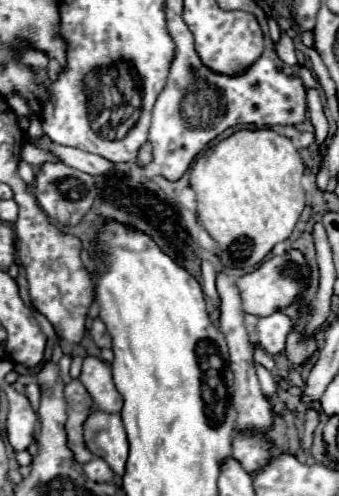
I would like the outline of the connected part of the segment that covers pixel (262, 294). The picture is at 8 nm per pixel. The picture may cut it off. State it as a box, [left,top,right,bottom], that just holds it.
[236,249,312,317]

